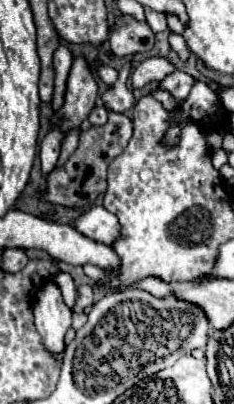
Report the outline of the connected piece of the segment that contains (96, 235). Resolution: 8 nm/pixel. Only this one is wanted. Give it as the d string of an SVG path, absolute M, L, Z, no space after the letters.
M93 205L85 213L81 213L73 221L73 227L81 235L85 235L97 243L105 243L105 245L111 245L119 237L117 217L99 205Z

